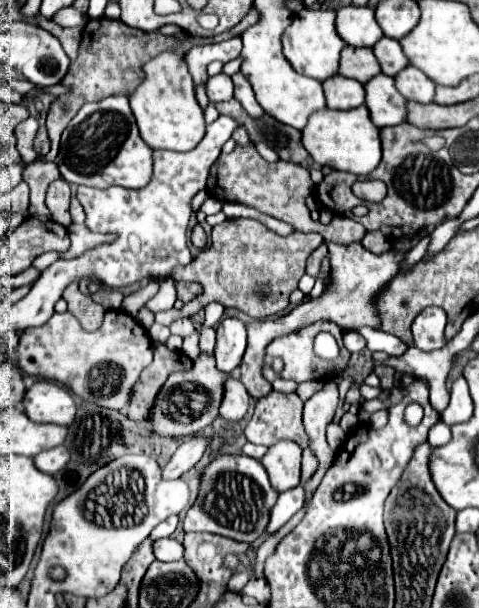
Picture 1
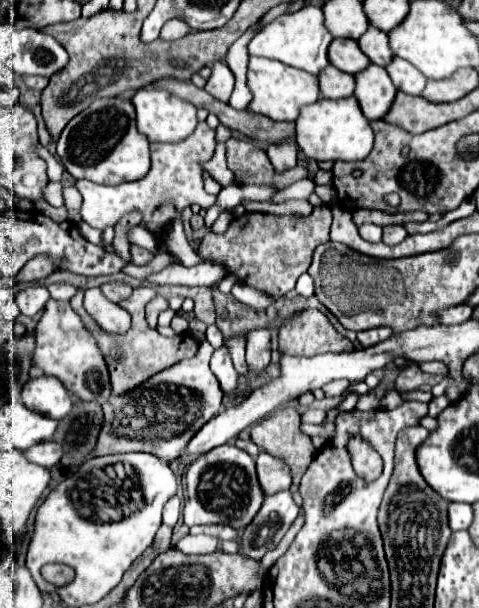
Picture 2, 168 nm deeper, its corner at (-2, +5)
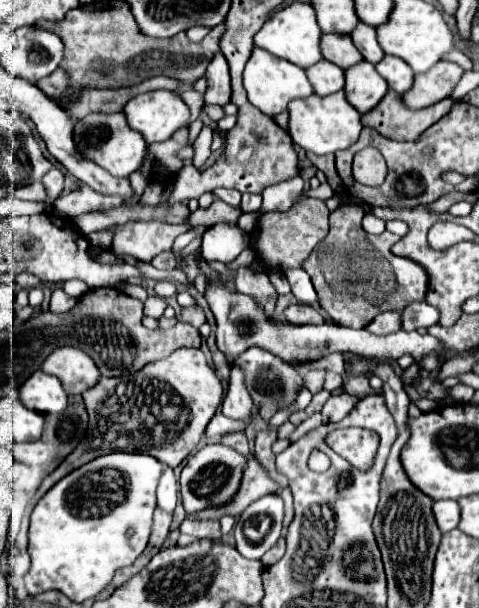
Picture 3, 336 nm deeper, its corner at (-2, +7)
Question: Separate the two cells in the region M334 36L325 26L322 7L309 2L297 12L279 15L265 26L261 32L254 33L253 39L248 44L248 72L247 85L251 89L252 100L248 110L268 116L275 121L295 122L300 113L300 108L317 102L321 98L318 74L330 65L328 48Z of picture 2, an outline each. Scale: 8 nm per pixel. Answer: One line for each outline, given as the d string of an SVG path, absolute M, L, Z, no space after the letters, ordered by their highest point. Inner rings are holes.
M309 2L297 12L279 15L265 26L261 32L254 33L248 44L248 53L252 56L275 59L287 66L318 75L323 68L330 65L328 48L334 36L325 26L322 7Z
M250 55L248 59L247 85L251 89L252 100L249 103L248 110L268 116L268 118L275 121L295 122L299 116L300 108L317 102L321 98L318 82L318 75L309 74L309 72L304 72L304 70L287 66L287 64L275 59Z

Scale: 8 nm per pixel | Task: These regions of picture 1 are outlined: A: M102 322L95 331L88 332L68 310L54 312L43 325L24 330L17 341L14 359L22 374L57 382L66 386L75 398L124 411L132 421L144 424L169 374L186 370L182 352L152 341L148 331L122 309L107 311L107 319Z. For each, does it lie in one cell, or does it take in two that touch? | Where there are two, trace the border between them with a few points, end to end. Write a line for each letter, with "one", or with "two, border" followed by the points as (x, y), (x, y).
A: two, border (152, 341), (150, 344), (152, 361), (139, 374), (129, 391), (128, 403), (124, 411)

